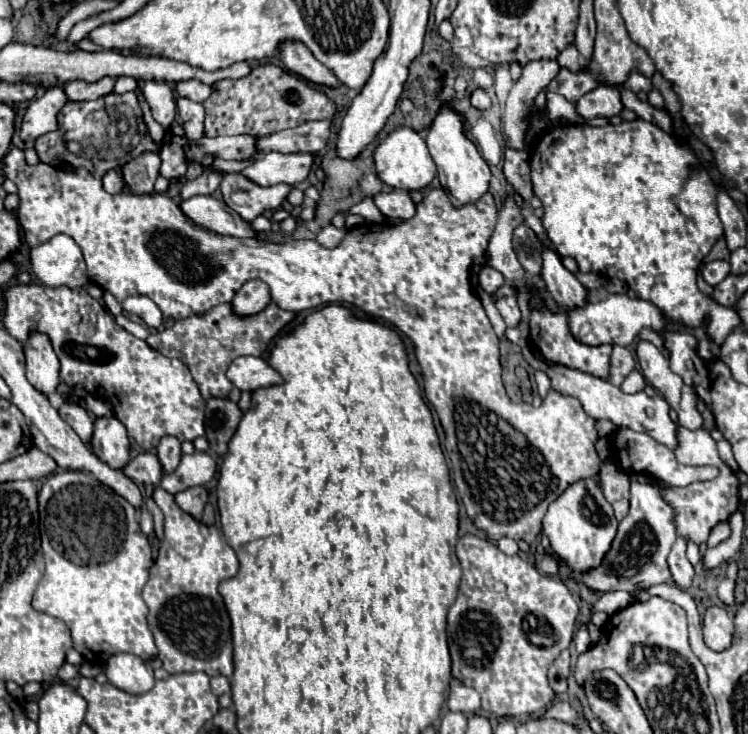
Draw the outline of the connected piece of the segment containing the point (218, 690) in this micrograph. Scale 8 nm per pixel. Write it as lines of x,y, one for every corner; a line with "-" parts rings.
214,676
210,678
210,686
212,686
212,692
216,696
222,696
226,692
230,692
230,682
224,678
224,676

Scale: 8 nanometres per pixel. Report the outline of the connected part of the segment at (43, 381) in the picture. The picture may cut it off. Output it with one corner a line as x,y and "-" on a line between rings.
32,330
28,342
24,342
24,354
26,354
28,382
44,394
54,392
60,382
58,378
60,362
52,350
52,344
48,342
48,334

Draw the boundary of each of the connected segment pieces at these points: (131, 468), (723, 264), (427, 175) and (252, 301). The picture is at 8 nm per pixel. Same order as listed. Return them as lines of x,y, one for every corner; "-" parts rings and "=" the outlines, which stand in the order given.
152,452
138,454
136,458
128,460
128,464
122,468
122,472
132,478
138,484
160,484
162,478
162,466
158,462
158,456
=
716,260
716,262
708,262
702,270
702,276
704,280
710,284
710,286
716,286
718,282
722,282
726,276
730,274
730,264
726,260
=
400,126
400,128
392,130
376,146
374,164
376,164
376,172
378,172
380,180
392,188
398,188
398,190
422,190
436,176
436,164
434,164
428,148
424,144
424,138
408,126
=
248,280
232,298
232,312
236,316
252,316
260,314
270,304
270,288
262,280

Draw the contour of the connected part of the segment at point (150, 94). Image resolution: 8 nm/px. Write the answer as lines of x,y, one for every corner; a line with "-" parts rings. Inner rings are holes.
148,80
142,92
150,104
154,120
162,126
170,126
176,118
176,98
172,88
160,80

